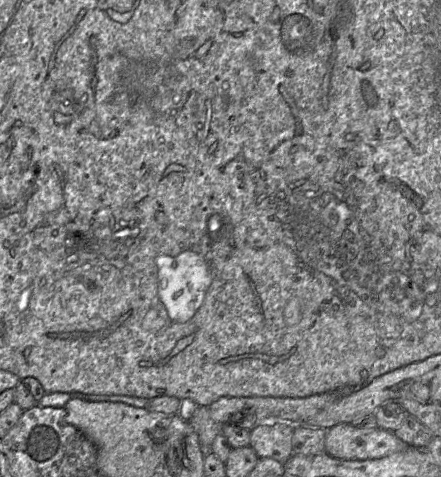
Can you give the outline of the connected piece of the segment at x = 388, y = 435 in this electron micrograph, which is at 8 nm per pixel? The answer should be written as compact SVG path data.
M352 424L335 425L325 435L325 453L342 460L378 459L410 447L393 432L365 430Z

